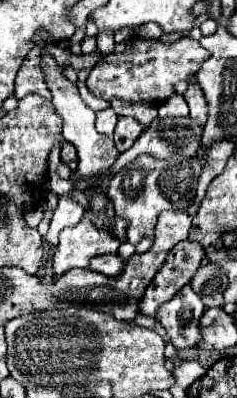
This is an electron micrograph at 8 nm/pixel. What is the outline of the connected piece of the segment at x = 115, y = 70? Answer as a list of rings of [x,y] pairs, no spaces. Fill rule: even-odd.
[[[133,36],[115,46],[115,52],[105,56],[99,64],[93,66],[87,88],[93,96],[103,100],[125,100],[125,102],[149,102],[161,104],[169,96],[175,94],[175,84],[191,74],[197,74],[203,62],[209,58],[209,52],[189,36],[177,42],[163,42],[163,40],[143,40]]]

